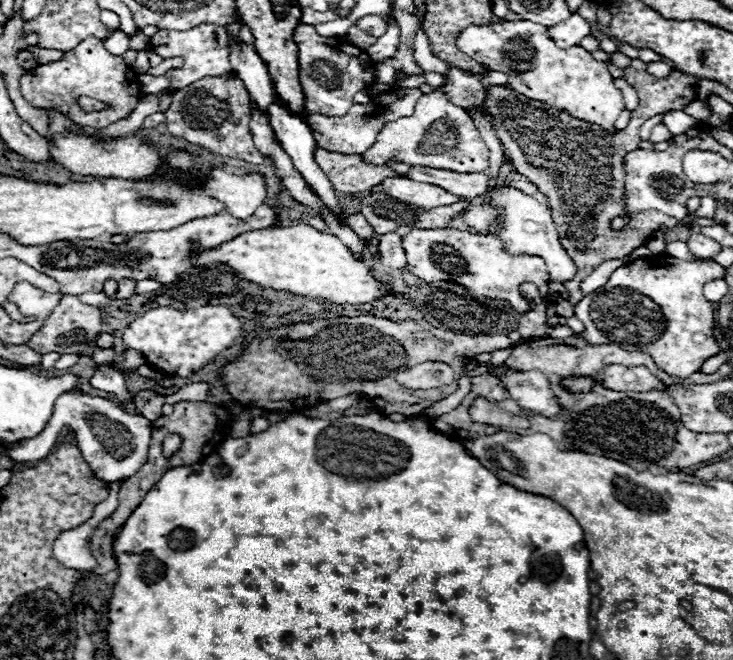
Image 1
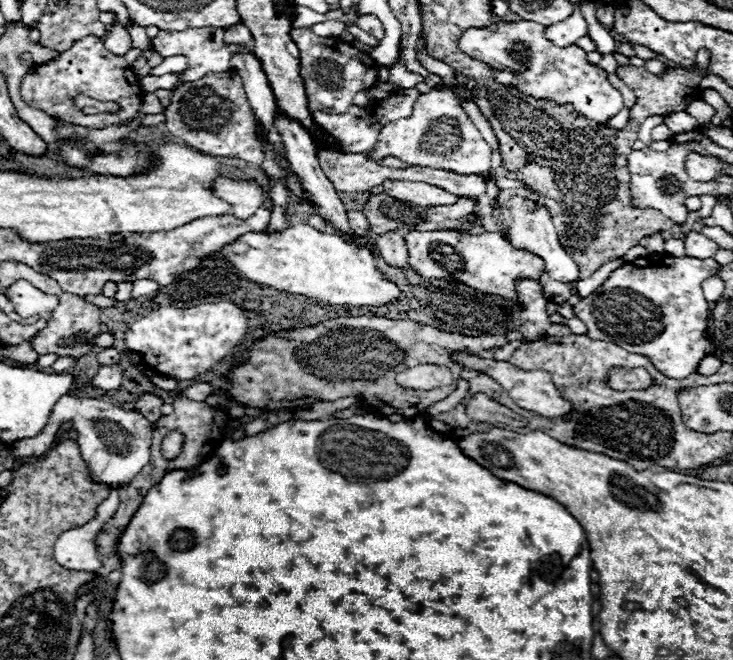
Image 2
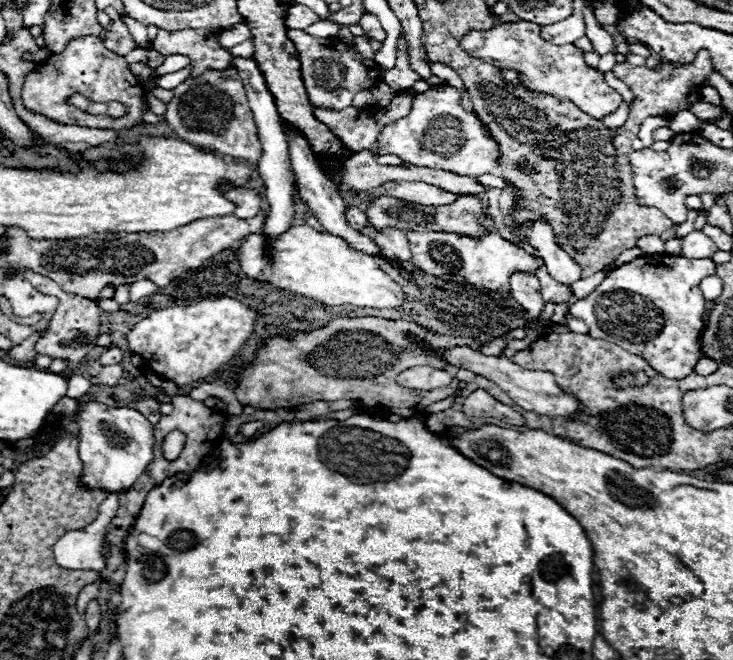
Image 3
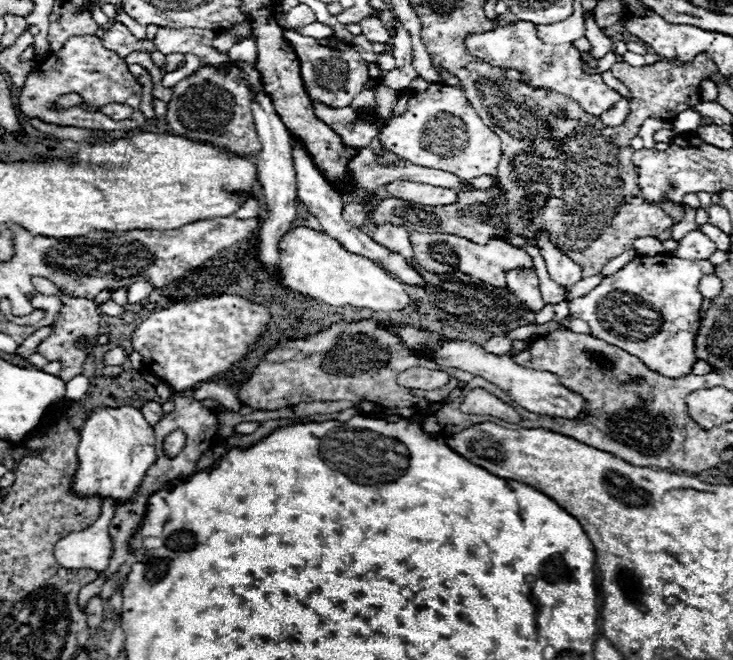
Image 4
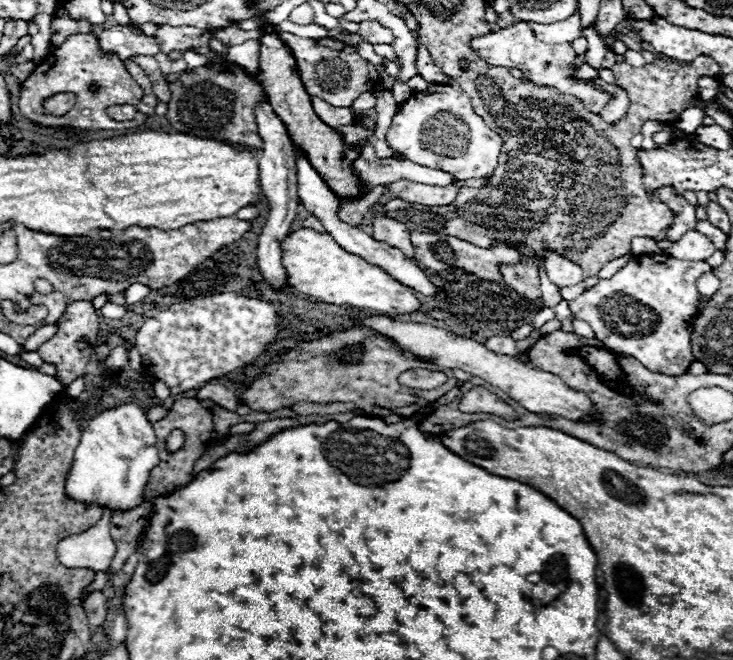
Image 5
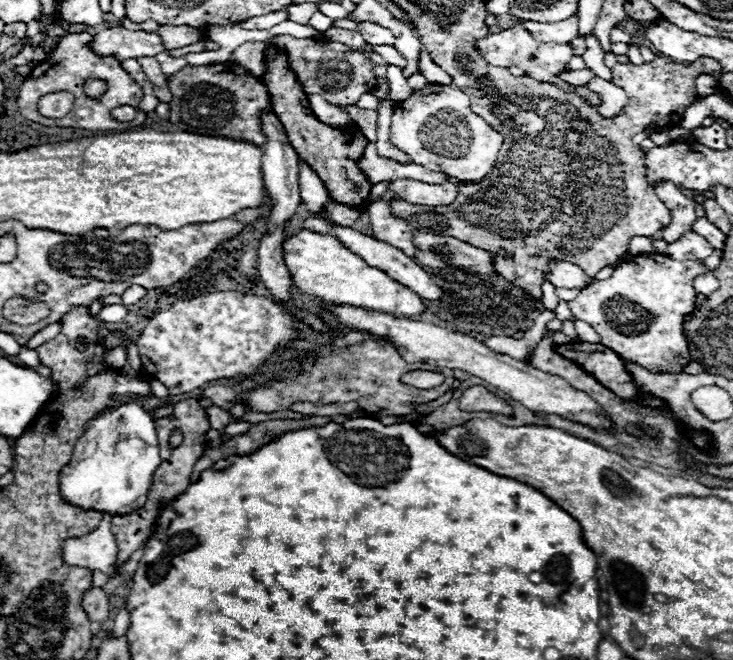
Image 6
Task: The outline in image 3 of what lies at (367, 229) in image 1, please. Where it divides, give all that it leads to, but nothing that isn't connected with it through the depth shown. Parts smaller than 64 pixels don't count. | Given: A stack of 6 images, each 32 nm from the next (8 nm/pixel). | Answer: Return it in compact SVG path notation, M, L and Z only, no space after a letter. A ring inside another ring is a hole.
M346 208L346 220L352 224L352 228L356 228L358 232L362 232L364 224L366 224L366 216L362 210L358 208Z

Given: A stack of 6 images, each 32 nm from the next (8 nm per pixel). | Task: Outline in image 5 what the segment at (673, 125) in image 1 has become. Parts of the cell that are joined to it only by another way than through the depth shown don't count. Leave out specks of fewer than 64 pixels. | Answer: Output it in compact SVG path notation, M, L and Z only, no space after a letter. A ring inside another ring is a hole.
M692 106L692 108L688 108L680 114L680 120L676 122L676 128L680 132L692 134L698 126L702 126L702 118L704 118L704 112L698 106Z

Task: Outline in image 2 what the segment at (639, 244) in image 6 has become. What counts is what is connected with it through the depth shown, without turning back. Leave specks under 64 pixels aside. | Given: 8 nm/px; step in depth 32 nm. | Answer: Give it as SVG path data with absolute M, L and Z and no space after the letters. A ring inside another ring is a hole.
M652 234L640 240L640 246L644 246L650 254L662 254L664 252L664 238L660 234Z

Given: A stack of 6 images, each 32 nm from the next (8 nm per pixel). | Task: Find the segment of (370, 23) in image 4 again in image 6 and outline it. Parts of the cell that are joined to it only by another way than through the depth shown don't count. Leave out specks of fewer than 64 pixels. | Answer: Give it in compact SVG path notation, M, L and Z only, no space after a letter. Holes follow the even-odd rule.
M360 22L358 32L372 46L393 45L395 43L395 37L392 32L389 29L380 28L374 22Z

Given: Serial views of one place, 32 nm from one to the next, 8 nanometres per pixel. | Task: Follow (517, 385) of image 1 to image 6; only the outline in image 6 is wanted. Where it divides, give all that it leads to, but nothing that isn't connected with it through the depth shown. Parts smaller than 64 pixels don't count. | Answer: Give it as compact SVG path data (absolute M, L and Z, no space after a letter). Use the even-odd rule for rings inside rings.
M348 304L334 306L334 314L338 316L340 324L346 328L368 330L374 336L386 338L388 342L392 342L398 348L398 352L400 352L400 356L404 356L404 360L426 362L426 364L434 364L434 366L450 368L450 370L460 368L460 370L468 372L470 376L478 376L478 378L486 380L488 384L500 388L512 400L524 404L526 408L532 408L532 412L564 416L572 422L588 424L594 428L608 428L610 426L610 420L604 416L600 406L586 392L572 388L560 376L532 368L530 364L526 364L522 360L514 360L506 354L496 354L496 352L488 350L482 342L478 342L470 336L450 332L442 326L434 326L428 322L414 322L408 318L396 318L386 312L368 312L364 308L356 308L356 306L348 306Z

